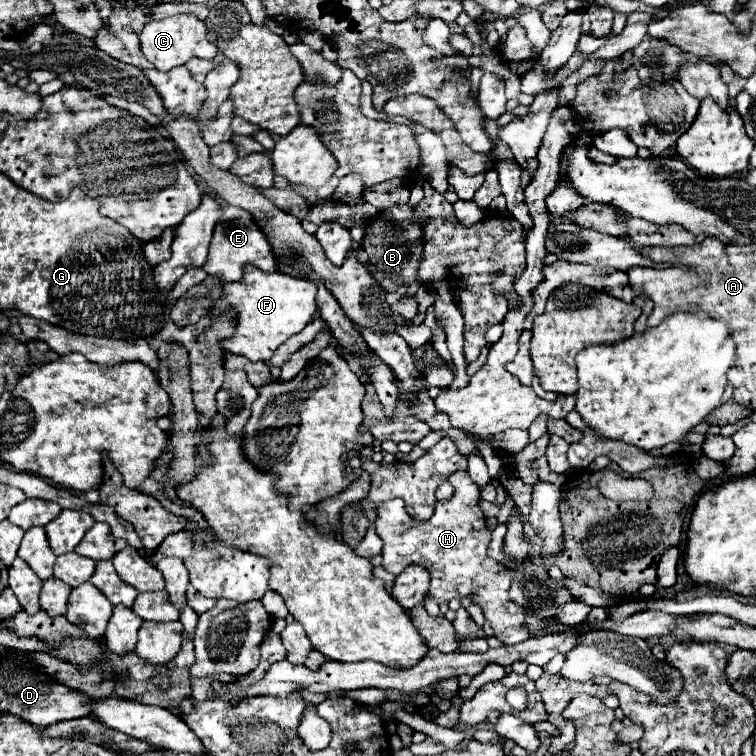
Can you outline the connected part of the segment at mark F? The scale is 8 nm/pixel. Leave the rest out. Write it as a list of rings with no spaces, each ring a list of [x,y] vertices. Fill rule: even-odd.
[[[252,264],[244,266],[244,276],[240,282],[222,284],[224,294],[210,304],[208,316],[218,318],[228,310],[234,310],[236,330],[230,338],[222,340],[222,348],[232,354],[246,356],[252,362],[270,360],[280,344],[290,336],[298,334],[316,312],[316,284],[310,280],[292,278],[280,272],[262,272]]]

